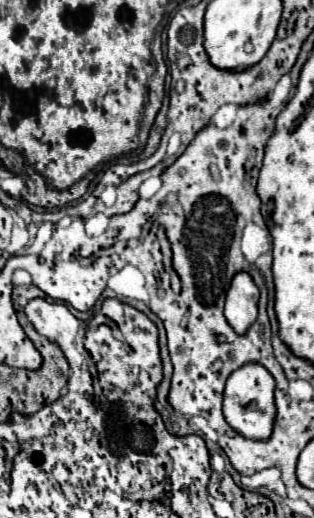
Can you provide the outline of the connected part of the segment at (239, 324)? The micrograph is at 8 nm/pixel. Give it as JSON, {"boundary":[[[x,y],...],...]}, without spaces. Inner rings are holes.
{"boundary":[[[238,271],[232,277],[224,305],[226,321],[236,333],[244,333],[256,321],[258,299],[260,299],[260,289],[254,283],[252,275],[246,271]]]}

